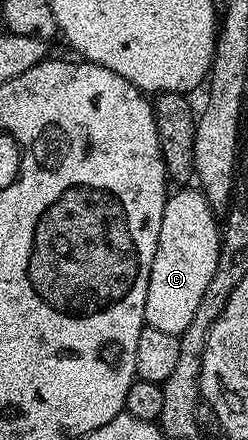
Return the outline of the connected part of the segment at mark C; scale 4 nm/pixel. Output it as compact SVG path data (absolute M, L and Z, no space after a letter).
M180 187L169 196L162 211L162 231L158 231L158 247L150 267L146 295L144 296L144 323L158 327L158 331L179 334L186 331L206 286L214 279L220 254L222 225L204 194L196 187Z

